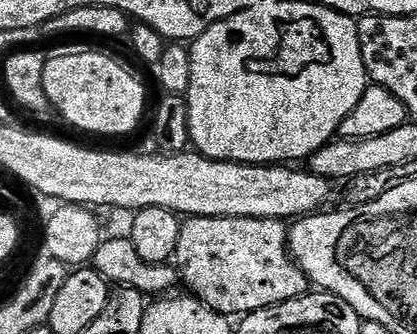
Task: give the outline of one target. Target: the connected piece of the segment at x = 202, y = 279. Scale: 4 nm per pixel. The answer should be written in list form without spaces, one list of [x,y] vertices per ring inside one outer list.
[[[189,217],[182,222],[179,233],[179,245],[175,256],[175,266],[179,272],[179,279],[182,284],[186,283],[190,287],[192,294],[200,299],[202,303],[213,311],[218,311],[220,315],[226,317],[244,317],[251,311],[258,311],[264,307],[273,307],[276,303],[286,303],[291,299],[297,299],[310,290],[309,279],[301,271],[301,267],[289,254],[289,233],[286,224],[280,219],[224,219],[223,217]]]

